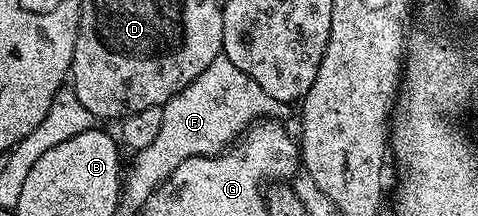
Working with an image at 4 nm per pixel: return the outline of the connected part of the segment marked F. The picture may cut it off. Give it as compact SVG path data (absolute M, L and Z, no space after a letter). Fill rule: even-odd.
M224 55L217 57L199 79L192 81L179 95L161 106L163 111L163 128L159 136L151 142L151 147L136 150L133 170L128 170L127 181L135 188L144 185L156 187L183 163L192 157L213 157L225 152L233 142L255 121L262 120L266 115L273 119L284 118L286 102L271 99L251 75L239 71L231 59Z

